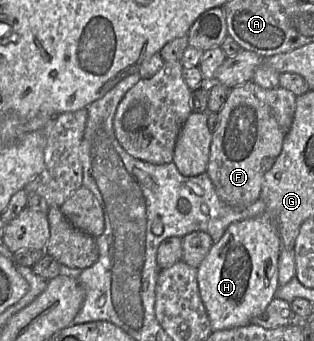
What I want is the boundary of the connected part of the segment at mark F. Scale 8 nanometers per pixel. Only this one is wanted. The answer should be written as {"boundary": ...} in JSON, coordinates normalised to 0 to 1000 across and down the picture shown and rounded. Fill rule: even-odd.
{"boundary":[[[796,238],[732,264],[726,287],[688,331],[697,346],[694,375],[675,387],[669,457],[659,507],[685,548],[694,578],[736,607],[787,607],[828,584],[844,499],[838,466],[882,463],[901,428],[904,405],[920,387],[943,326],[943,282],[895,252],[844,261]]]}

